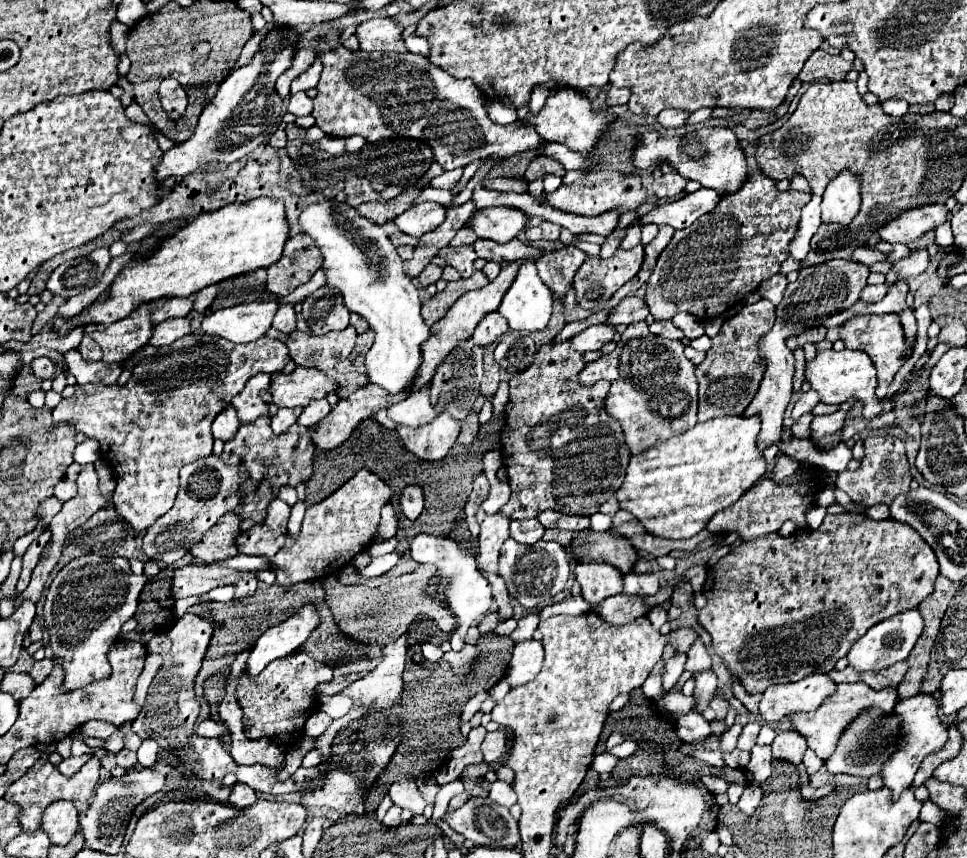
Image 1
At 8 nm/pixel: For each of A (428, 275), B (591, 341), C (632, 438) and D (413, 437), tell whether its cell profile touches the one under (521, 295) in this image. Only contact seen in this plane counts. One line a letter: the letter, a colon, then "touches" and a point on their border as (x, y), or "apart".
A: apart
B: apart
C: apart
D: apart

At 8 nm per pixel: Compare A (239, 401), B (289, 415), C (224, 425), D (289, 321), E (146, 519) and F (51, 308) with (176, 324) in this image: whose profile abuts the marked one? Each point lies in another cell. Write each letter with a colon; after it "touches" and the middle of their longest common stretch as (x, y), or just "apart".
A: apart
B: apart
C: apart
D: apart
E: touches (175, 341)
F: apart

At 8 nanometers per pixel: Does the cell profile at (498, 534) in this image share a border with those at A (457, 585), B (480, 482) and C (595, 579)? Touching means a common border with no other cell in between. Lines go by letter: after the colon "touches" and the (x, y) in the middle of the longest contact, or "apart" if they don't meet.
A: touches (476, 564)
B: touches (477, 521)
C: apart

